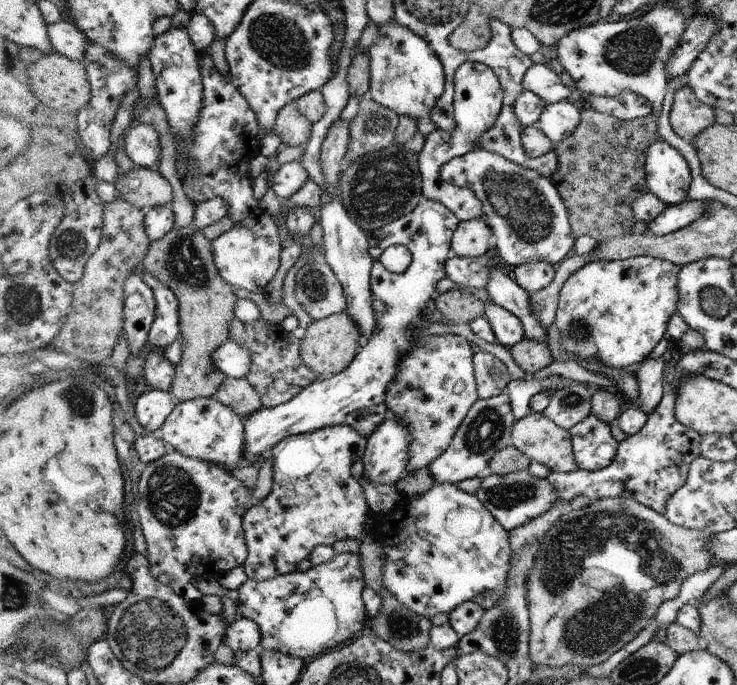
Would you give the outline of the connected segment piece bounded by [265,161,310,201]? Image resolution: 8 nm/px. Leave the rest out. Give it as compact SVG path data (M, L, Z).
M293 161L280 165L276 174L265 180L265 186L271 186L278 198L284 201L298 192L308 179L308 170L299 162Z

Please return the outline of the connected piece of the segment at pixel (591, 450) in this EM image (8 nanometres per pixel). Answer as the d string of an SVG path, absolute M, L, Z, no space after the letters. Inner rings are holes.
M590 414L582 422L572 426L573 455L578 469L597 471L615 460L619 442L610 433L610 425L596 414Z

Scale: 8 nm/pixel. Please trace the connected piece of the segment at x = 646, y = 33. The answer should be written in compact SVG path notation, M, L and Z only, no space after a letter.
M660 1L648 8L644 16L635 14L631 20L618 20L615 23L598 21L590 26L571 30L558 42L556 60L582 92L601 97L635 92L651 103L654 116L658 118L670 80L667 62L674 56L689 21L678 8Z

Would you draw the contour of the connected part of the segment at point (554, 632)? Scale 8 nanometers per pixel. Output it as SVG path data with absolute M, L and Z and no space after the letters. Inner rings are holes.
M607 498L600 501L593 501L585 508L574 510L556 522L552 530L548 530L546 538L540 540L539 557L536 558L535 568L531 570L528 581L527 600L530 608L531 636L530 654L536 665L560 667L569 664L574 666L589 667L606 662L608 658L618 653L623 646L634 641L643 629L646 629L648 620L654 618L659 612L660 605L667 600L674 600L680 594L684 580L696 572L704 572L715 563L716 556L712 554L712 533L707 530L690 530L690 528L678 526L667 518L666 514L658 514L652 508L632 499Z

